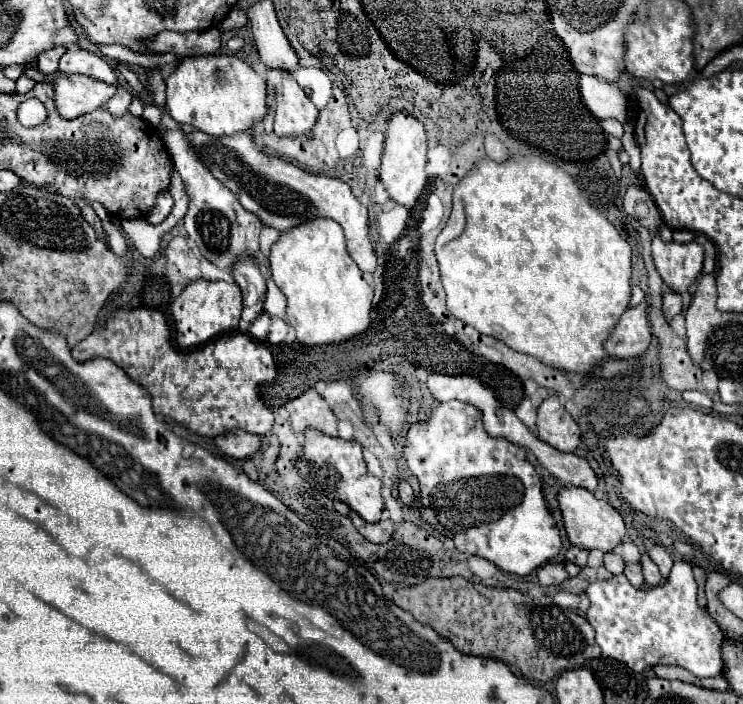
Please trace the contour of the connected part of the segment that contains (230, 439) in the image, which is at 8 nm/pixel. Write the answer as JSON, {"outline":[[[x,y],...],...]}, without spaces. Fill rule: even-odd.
{"outline":[[[231,430],[227,434],[217,436],[215,444],[223,454],[243,460],[243,458],[253,456],[253,452],[257,452],[257,448],[261,448],[261,438],[255,434],[249,434],[245,430]]]}

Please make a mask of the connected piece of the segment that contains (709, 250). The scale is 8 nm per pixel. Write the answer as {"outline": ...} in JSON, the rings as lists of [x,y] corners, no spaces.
{"outline":[[[695,234],[695,240],[705,248],[705,266],[703,266],[703,272],[713,272],[715,270],[715,262],[717,262],[715,244],[705,234]]]}

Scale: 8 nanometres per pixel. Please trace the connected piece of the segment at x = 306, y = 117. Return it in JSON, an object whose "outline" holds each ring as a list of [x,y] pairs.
{"outline":[[[281,70],[281,86],[275,90],[275,134],[303,136],[317,122],[317,112],[295,76]]]}

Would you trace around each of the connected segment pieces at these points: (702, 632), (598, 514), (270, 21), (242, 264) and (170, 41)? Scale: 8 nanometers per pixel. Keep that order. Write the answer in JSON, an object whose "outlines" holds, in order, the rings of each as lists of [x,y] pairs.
{"outlines":[[[[675,560],[669,580],[655,588],[633,588],[629,580],[619,574],[609,580],[593,582],[585,594],[591,602],[585,618],[597,632],[597,644],[603,656],[615,658],[635,672],[657,664],[677,664],[705,678],[717,676],[723,670],[721,648],[725,634],[717,620],[699,608],[697,584],[689,562]]],[[[575,486],[563,488],[557,494],[557,504],[559,504],[561,516],[563,516],[563,526],[565,526],[567,538],[573,546],[587,548],[587,550],[597,548],[601,552],[611,552],[623,542],[627,530],[625,530],[625,522],[623,522],[621,514],[609,502],[597,500],[589,490],[575,488]]],[[[243,6],[243,10],[251,22],[251,32],[261,62],[273,70],[285,68],[289,72],[295,72],[299,60],[277,22],[273,6]]],[[[241,256],[231,272],[233,280],[243,292],[243,314],[245,322],[253,322],[263,312],[263,300],[267,292],[267,280],[259,270],[259,260],[253,256]]],[[[209,28],[203,32],[161,32],[155,40],[147,42],[155,52],[175,52],[177,58],[195,56],[195,54],[217,54],[221,50],[221,32],[217,28]]]]}

